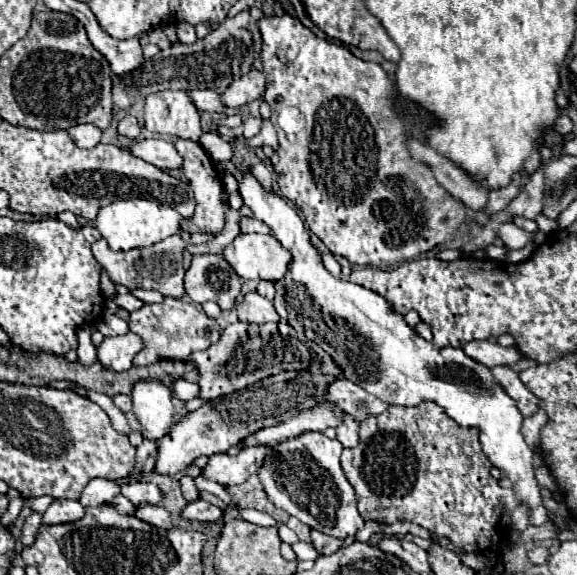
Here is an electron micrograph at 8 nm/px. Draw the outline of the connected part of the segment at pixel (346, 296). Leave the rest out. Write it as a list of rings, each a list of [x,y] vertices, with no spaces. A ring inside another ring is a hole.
[[[251,169],[241,173],[239,195],[253,211],[253,217],[267,223],[273,237],[289,249],[293,257],[289,273],[285,273],[281,281],[275,281],[275,291],[285,297],[287,311],[291,313],[293,309],[297,313],[297,319],[303,323],[305,337],[323,347],[335,359],[335,363],[343,369],[345,379],[357,383],[381,401],[405,407],[415,407],[421,401],[433,401],[441,405],[459,425],[477,427],[481,431],[481,447],[487,459],[513,483],[511,489],[515,491],[519,503],[527,505],[529,523],[545,523],[549,519],[549,511],[543,505],[541,487],[531,465],[533,451],[521,435],[523,415],[505,389],[493,381],[491,369],[467,357],[463,349],[435,349],[433,343],[417,337],[417,333],[405,323],[403,315],[395,313],[381,295],[361,285],[335,279],[325,269],[321,253],[313,245],[295,207],[275,191],[265,189],[253,177]]]

